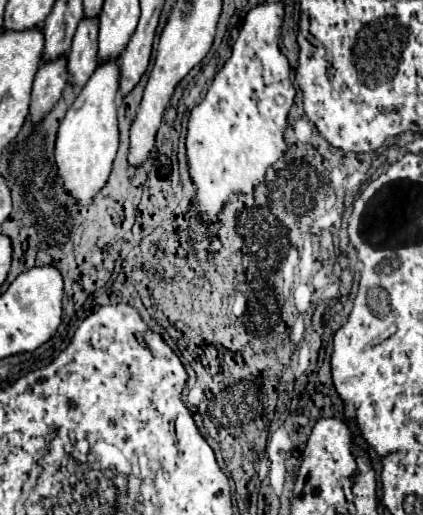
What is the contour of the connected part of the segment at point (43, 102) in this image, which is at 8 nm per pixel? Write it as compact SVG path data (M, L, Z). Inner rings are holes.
M58 58L54 62L44 62L38 68L34 86L32 86L30 120L44 120L44 116L54 108L56 100L60 100L66 84L68 84L66 58Z

